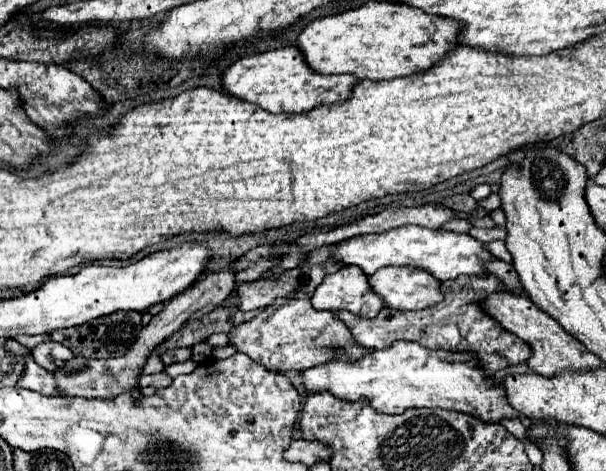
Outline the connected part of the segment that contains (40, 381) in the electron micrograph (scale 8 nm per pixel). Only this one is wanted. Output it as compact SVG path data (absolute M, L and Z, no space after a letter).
M31 356L25 358L25 368L23 368L23 374L19 376L19 382L17 382L19 388L27 388L27 390L35 390L39 394L45 394L45 396L57 396L57 388L55 388L55 378L51 372L43 370L41 366L37 366L33 362Z

